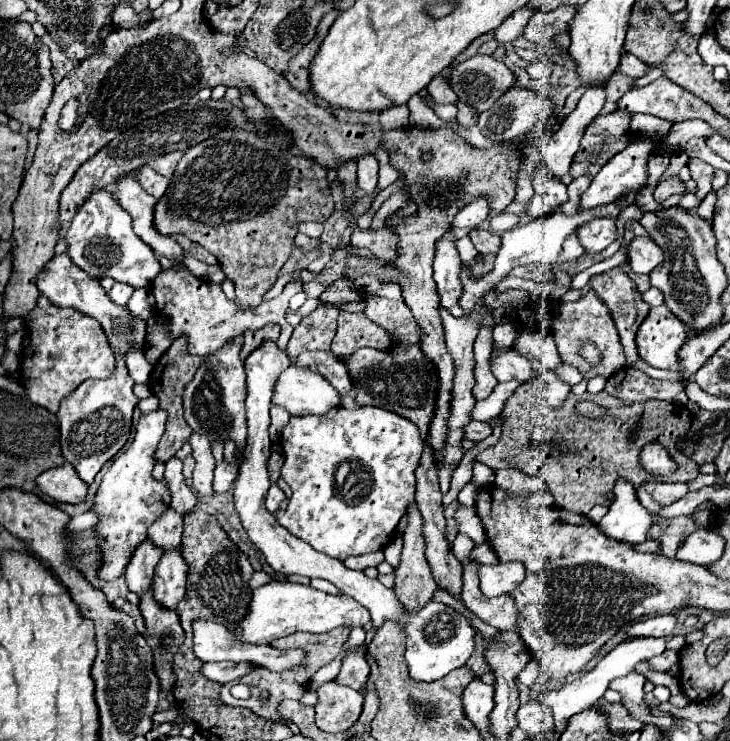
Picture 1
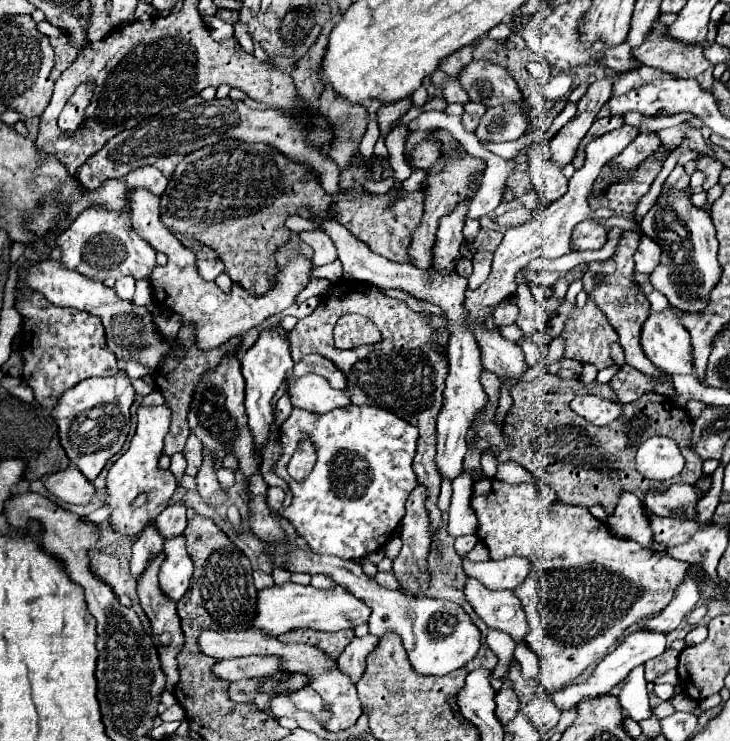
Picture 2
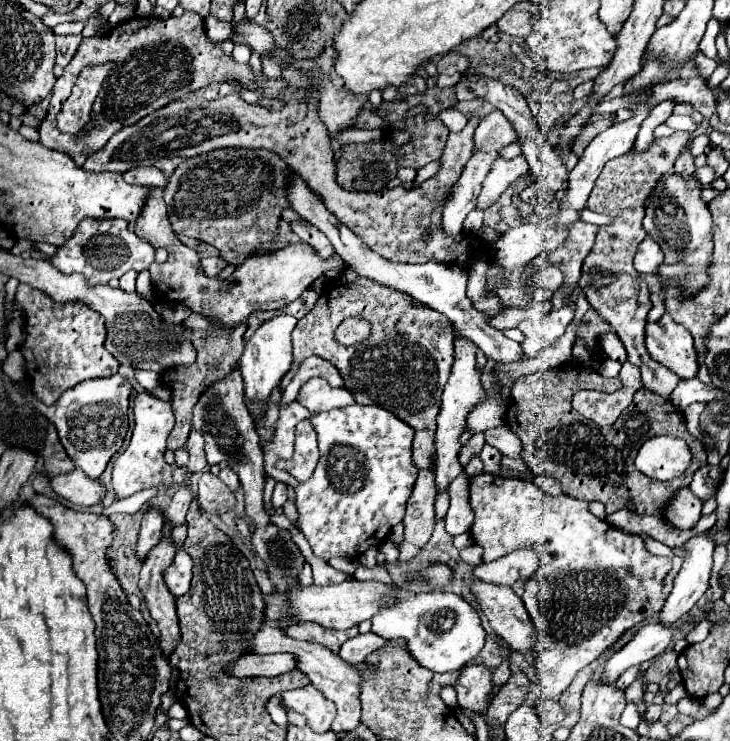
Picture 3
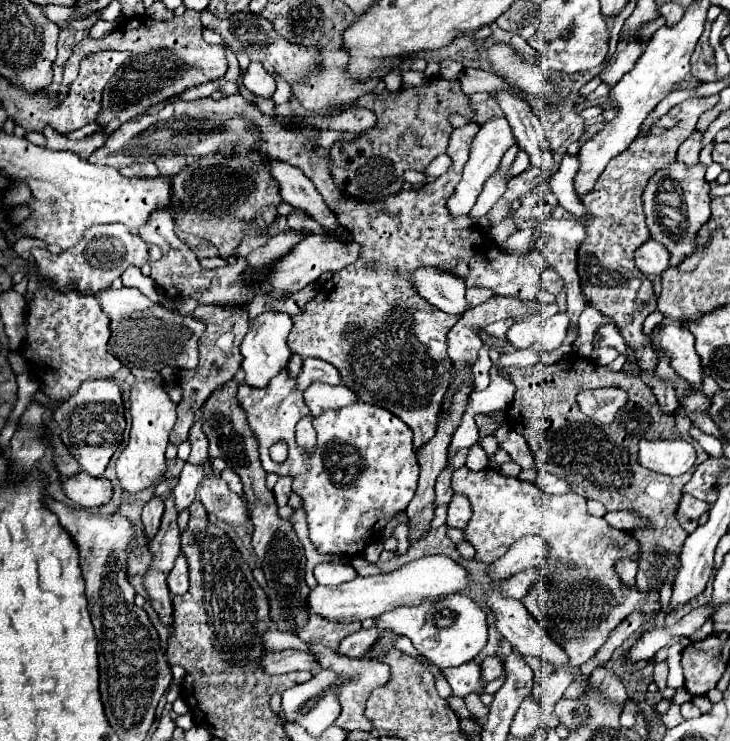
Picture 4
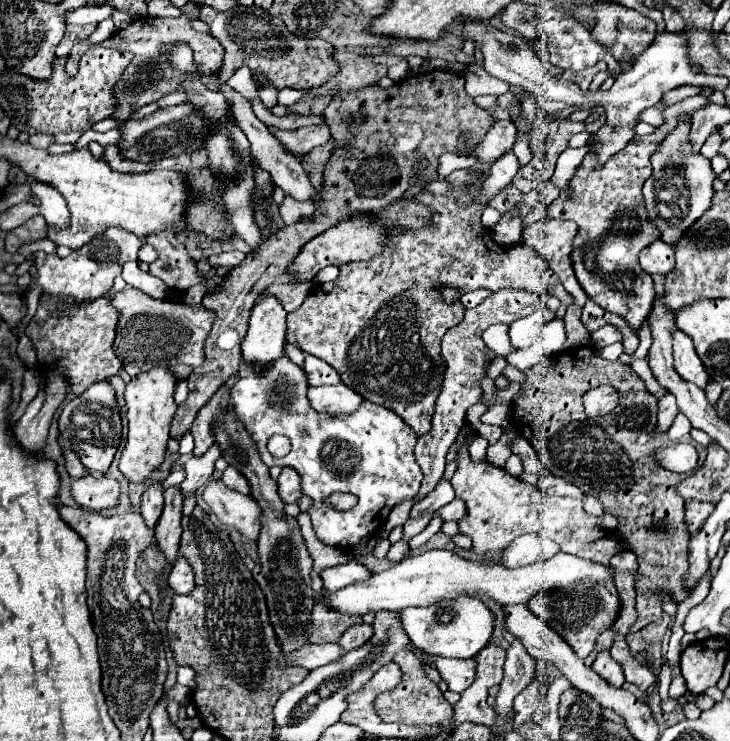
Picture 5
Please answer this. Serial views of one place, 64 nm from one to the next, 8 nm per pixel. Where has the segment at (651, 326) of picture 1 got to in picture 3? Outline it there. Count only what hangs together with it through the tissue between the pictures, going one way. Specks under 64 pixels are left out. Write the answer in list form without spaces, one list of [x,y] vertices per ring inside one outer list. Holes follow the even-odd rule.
[[[664,314],[658,322],[646,324],[646,350],[652,356],[652,360],[666,366],[668,370],[672,370],[680,378],[694,378],[696,372],[698,372],[692,334],[684,326],[676,324],[668,314]]]

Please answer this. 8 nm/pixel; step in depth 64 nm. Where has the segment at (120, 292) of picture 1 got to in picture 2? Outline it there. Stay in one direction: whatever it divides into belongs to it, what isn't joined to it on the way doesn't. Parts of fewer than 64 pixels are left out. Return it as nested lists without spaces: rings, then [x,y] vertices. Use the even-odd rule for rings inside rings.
[[[126,276],[126,278],[116,280],[114,292],[116,292],[116,296],[120,296],[120,300],[132,300],[132,296],[134,296],[134,278]]]

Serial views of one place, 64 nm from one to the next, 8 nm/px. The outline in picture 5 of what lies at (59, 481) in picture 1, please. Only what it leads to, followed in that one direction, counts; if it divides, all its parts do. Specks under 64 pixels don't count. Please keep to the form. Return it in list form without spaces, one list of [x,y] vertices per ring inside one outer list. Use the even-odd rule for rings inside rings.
[[[86,474],[78,480],[72,480],[72,498],[88,510],[108,510],[118,502],[120,486],[114,478],[102,474]]]

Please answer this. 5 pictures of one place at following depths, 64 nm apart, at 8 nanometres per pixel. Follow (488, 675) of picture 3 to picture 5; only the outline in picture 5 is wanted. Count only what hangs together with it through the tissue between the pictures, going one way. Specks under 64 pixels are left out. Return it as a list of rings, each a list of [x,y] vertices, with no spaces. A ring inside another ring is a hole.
[[[430,656],[430,660],[436,664],[440,676],[446,680],[446,684],[452,692],[464,692],[476,676],[476,660],[474,658],[444,660],[440,656]]]

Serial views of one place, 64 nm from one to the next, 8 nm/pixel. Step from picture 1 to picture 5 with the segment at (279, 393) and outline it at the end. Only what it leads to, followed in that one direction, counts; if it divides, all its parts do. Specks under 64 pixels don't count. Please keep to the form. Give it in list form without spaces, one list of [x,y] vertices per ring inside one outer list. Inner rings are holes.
[[[346,384],[308,388],[308,400],[316,412],[330,412],[330,414],[354,412],[364,402],[364,398],[352,392],[352,388],[348,388]]]

